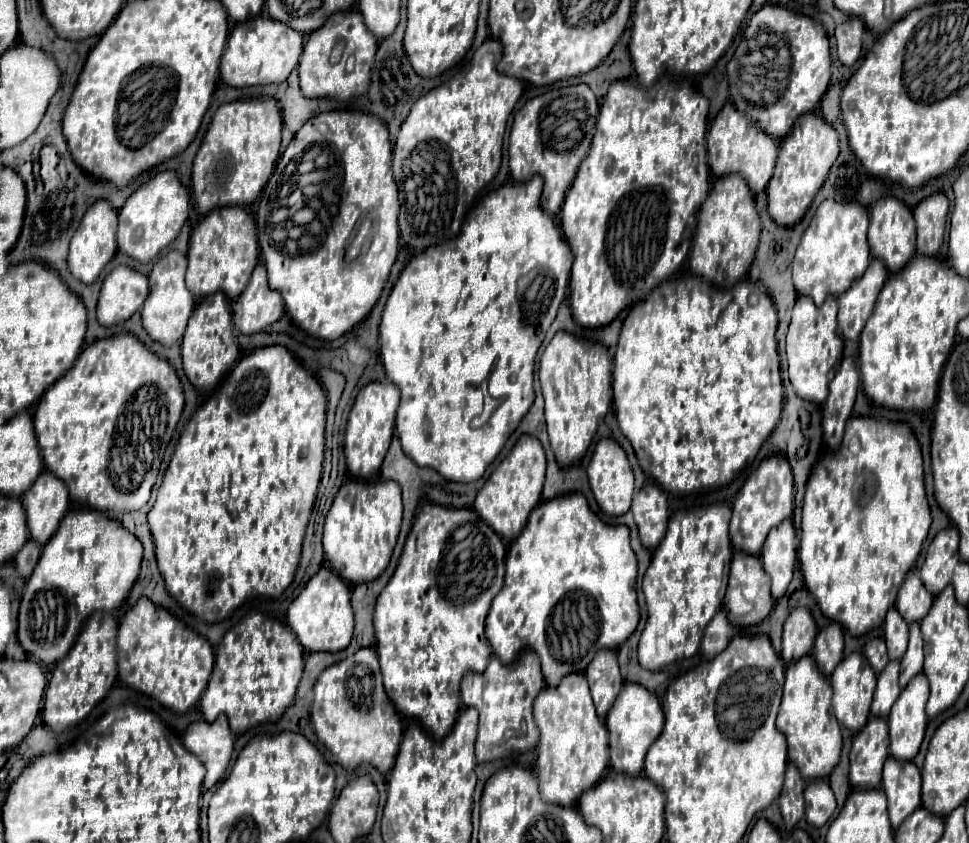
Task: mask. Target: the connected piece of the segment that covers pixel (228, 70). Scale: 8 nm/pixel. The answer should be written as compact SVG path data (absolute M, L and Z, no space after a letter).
M266 15L252 17L250 21L242 21L232 29L226 43L226 53L222 55L220 61L220 77L224 83L232 87L286 81L290 71L298 65L302 45L304 45L302 33L294 33L290 25L282 25L282 21L274 21L272 17Z

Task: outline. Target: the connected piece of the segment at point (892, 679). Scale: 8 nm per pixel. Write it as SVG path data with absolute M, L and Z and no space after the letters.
M890 661L890 665L886 665L886 669L878 675L878 685L872 701L872 715L888 717L892 703L900 695L898 673L900 673L900 661Z

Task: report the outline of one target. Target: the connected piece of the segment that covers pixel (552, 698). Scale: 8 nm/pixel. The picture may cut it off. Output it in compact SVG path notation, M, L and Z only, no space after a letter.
M570 673L570 677L562 677L560 685L556 685L554 689L546 685L542 693L538 693L538 697L534 699L534 719L540 729L540 741L538 741L540 797L548 803L558 803L562 807L574 807L582 791L590 789L604 775L604 771L608 769L608 761L610 761L608 731L596 713L584 673Z

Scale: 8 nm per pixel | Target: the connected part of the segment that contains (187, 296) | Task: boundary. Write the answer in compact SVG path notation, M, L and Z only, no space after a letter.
M170 251L168 255L164 255L148 275L150 293L142 307L142 325L148 331L148 335L160 341L162 345L172 345L182 339L186 323L194 309L194 295L186 289L184 275L186 275L186 255L182 255L180 251Z

